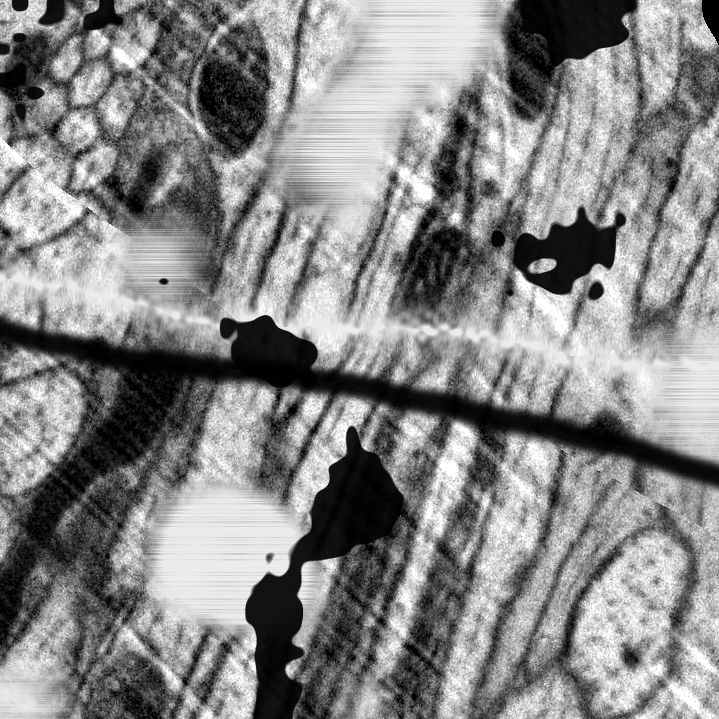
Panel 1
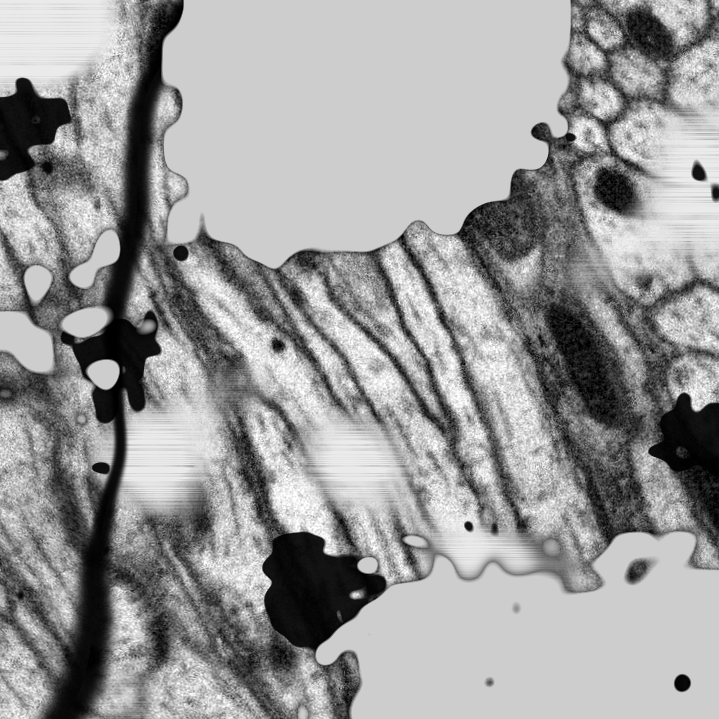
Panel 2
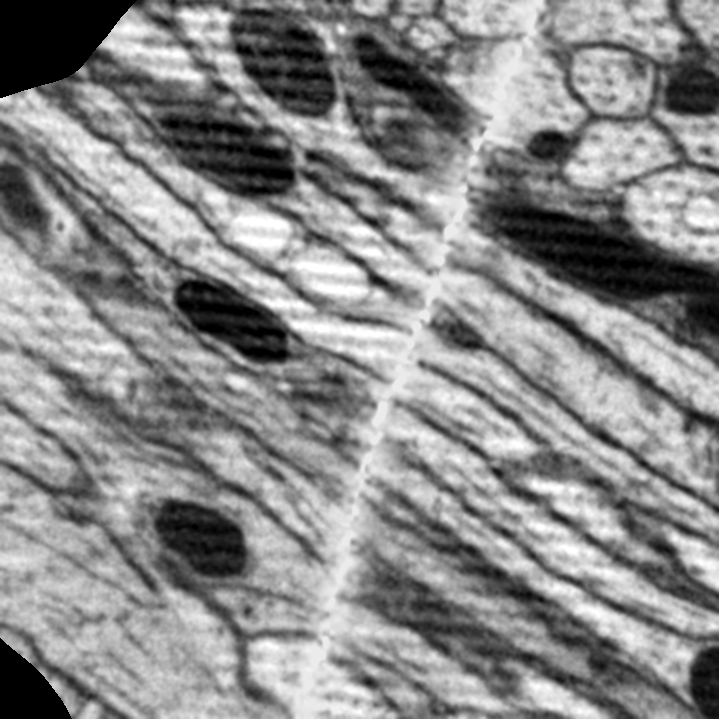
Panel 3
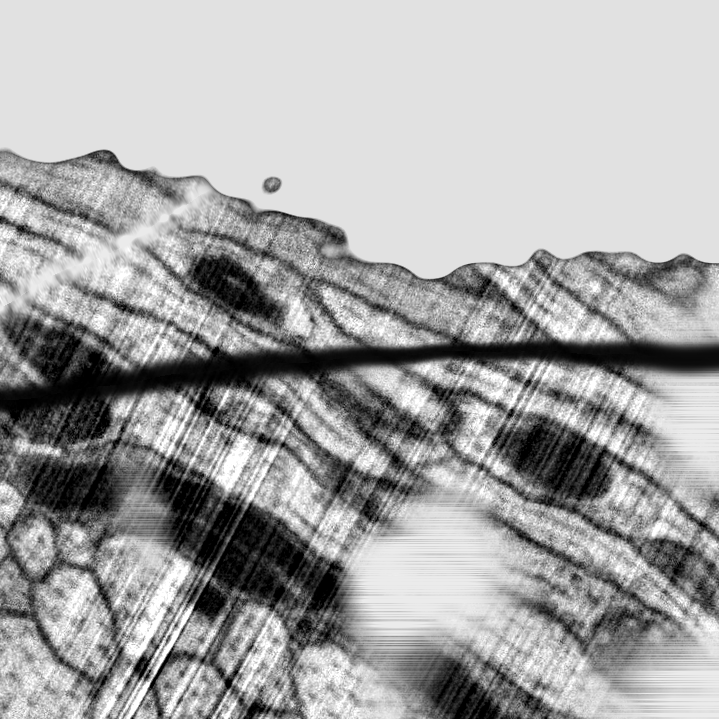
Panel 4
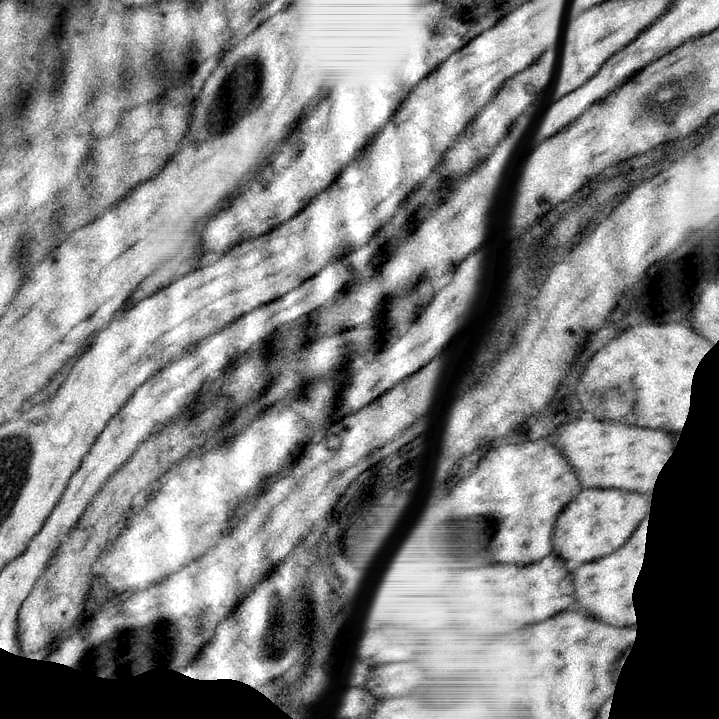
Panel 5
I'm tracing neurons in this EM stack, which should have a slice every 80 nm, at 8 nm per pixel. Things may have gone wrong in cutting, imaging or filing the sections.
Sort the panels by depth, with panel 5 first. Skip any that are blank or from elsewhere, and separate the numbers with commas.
5, 2, 1, 3, 4

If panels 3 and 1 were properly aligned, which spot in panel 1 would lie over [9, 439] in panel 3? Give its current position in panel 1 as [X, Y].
[676, 250]

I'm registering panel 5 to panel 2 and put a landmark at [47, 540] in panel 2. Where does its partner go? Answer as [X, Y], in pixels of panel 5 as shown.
[54, 6]

